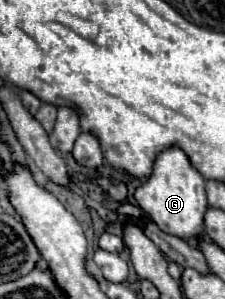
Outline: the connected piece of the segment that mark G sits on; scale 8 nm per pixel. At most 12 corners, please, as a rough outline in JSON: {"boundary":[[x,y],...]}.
{"boundary":[[178,148],[134,194],[178,238],[204,234],[206,180]]}

